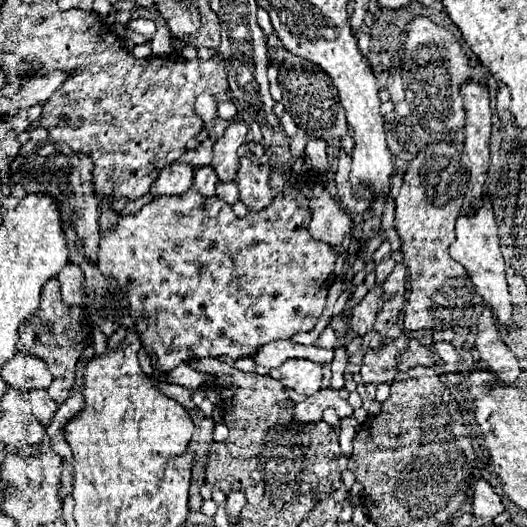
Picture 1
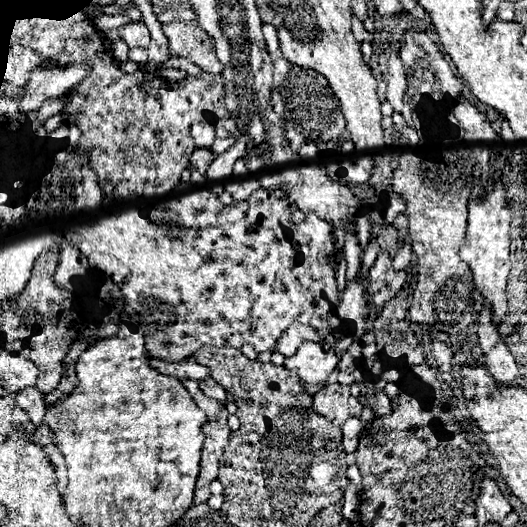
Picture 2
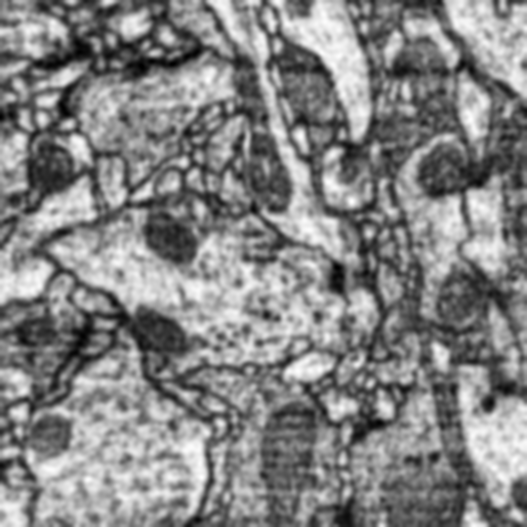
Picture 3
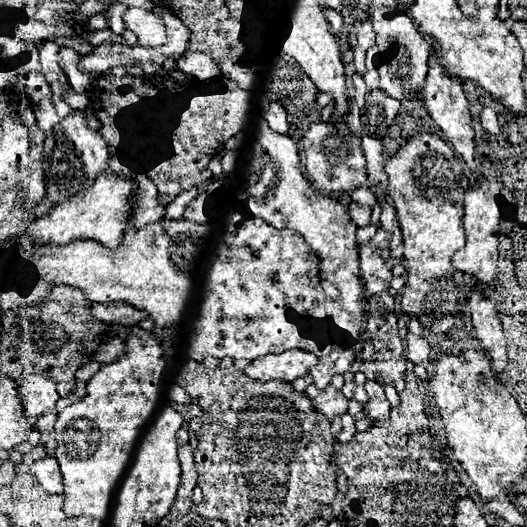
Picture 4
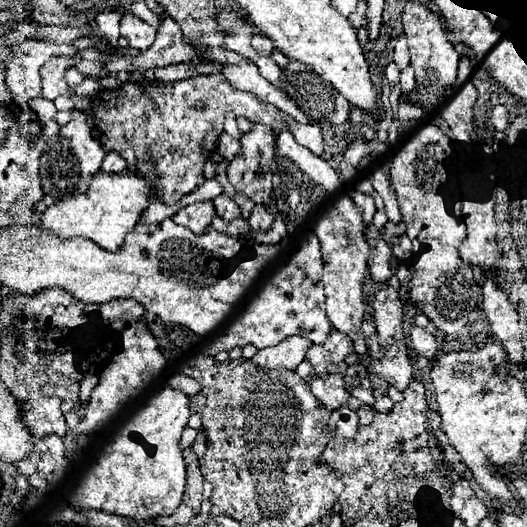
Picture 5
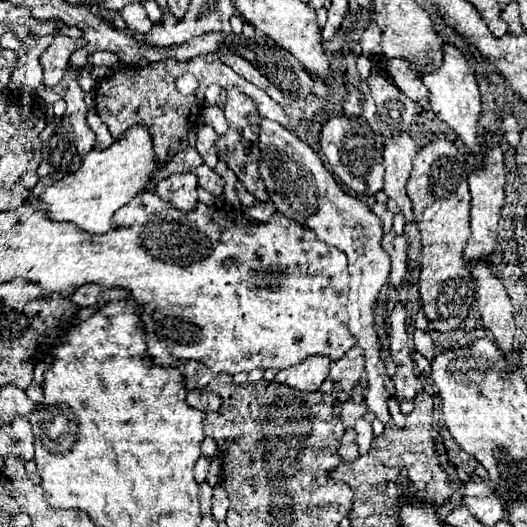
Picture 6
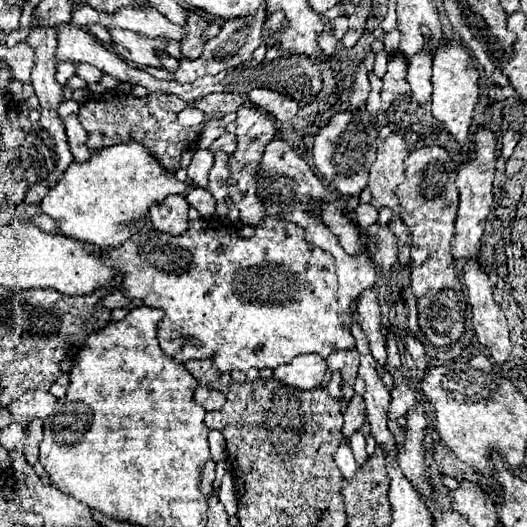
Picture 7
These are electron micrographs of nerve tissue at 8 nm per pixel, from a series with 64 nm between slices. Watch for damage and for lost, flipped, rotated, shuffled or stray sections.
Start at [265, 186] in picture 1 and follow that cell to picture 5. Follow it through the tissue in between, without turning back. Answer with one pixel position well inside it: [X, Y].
[263, 220]

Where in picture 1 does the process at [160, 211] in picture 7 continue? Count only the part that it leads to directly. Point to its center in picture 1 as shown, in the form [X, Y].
[176, 178]

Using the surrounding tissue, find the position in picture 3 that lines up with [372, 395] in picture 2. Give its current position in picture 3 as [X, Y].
[371, 395]

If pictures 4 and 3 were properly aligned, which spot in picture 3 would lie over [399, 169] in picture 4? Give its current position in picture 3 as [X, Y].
[410, 172]

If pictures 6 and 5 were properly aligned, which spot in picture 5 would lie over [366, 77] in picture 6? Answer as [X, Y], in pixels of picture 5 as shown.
[395, 91]

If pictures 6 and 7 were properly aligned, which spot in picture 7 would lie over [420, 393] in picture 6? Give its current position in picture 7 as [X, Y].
[417, 403]

